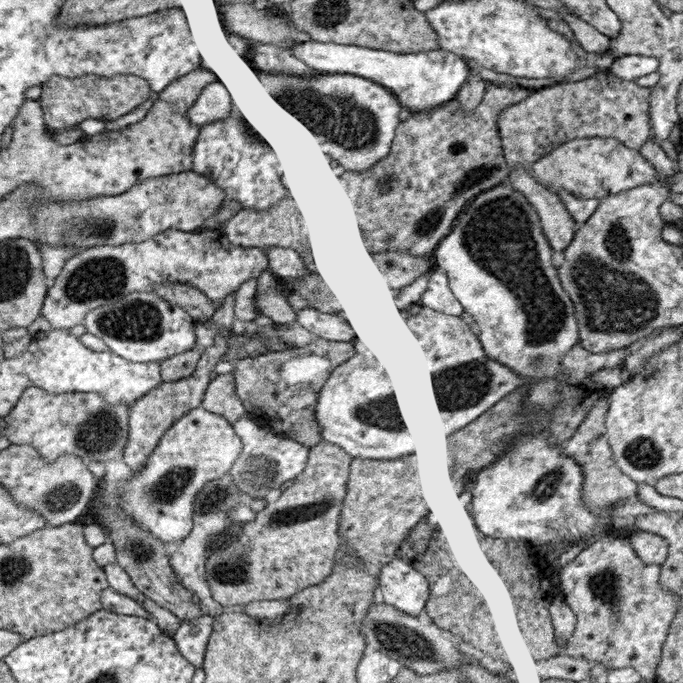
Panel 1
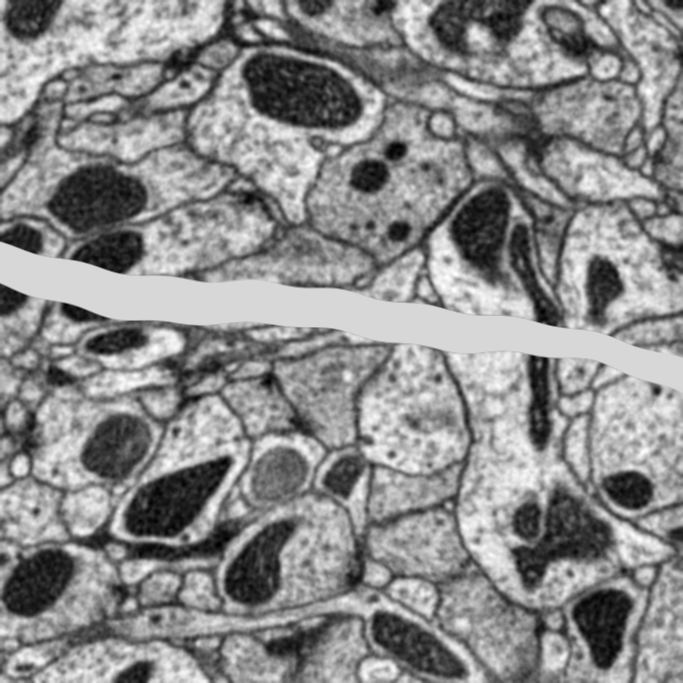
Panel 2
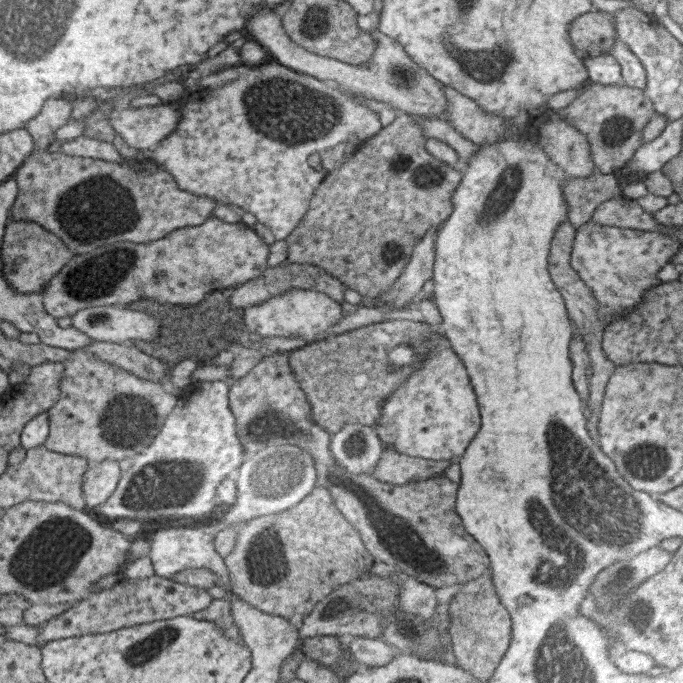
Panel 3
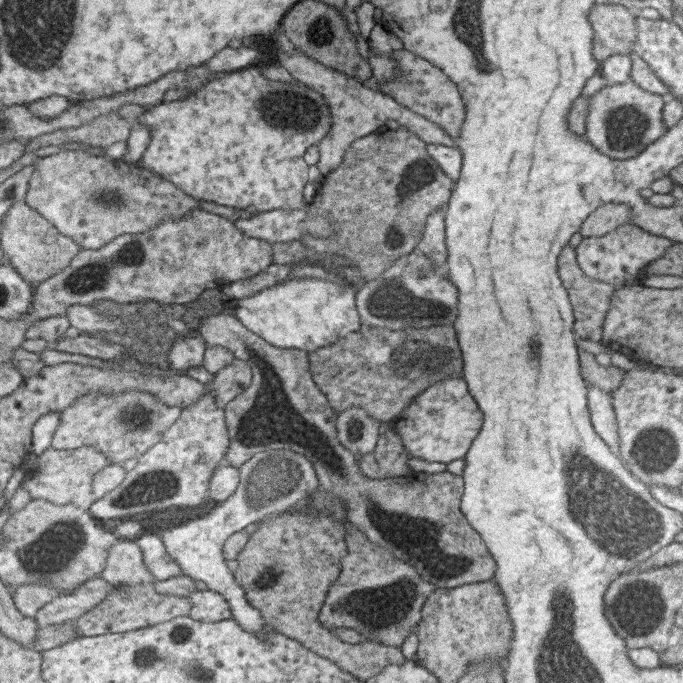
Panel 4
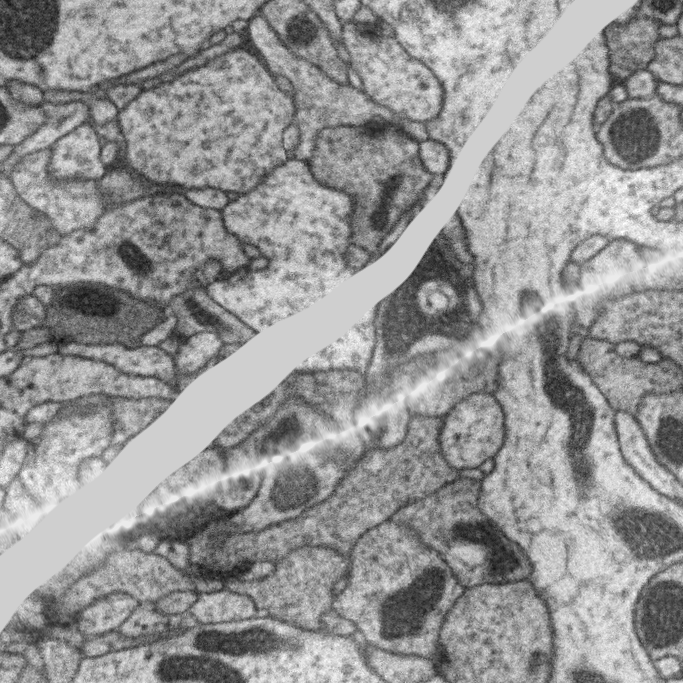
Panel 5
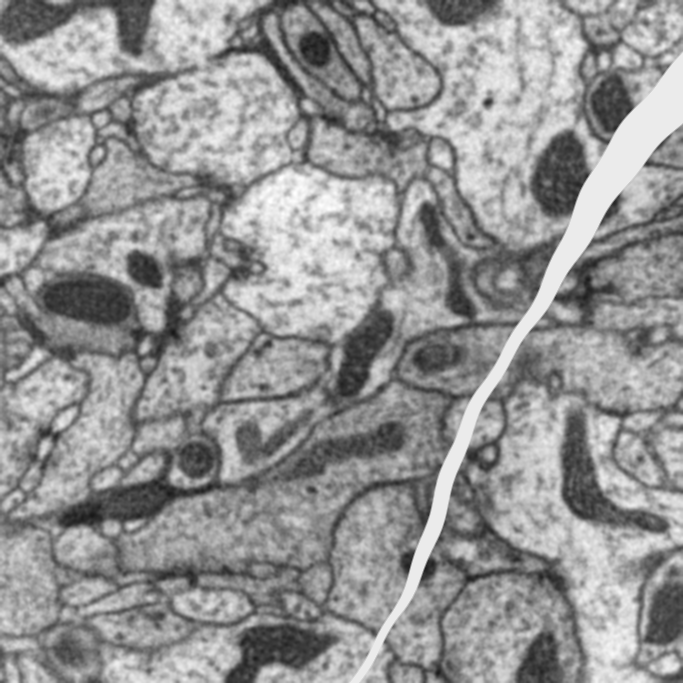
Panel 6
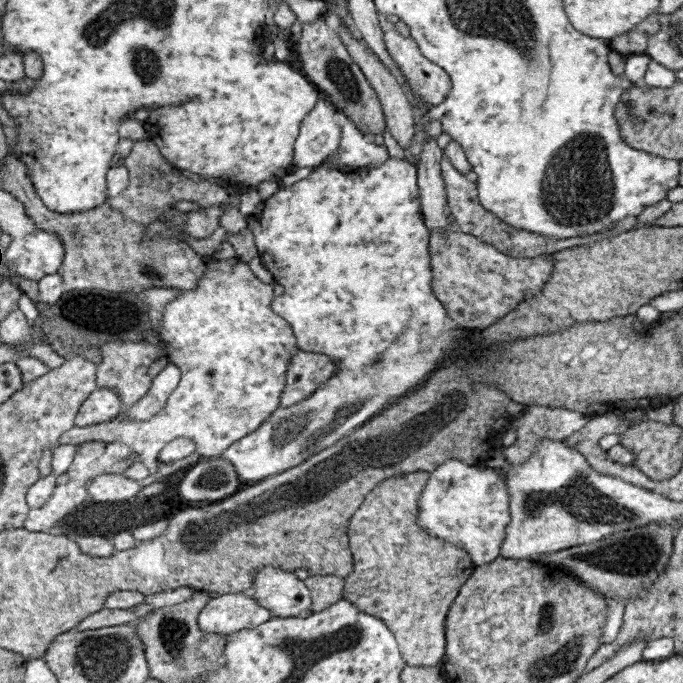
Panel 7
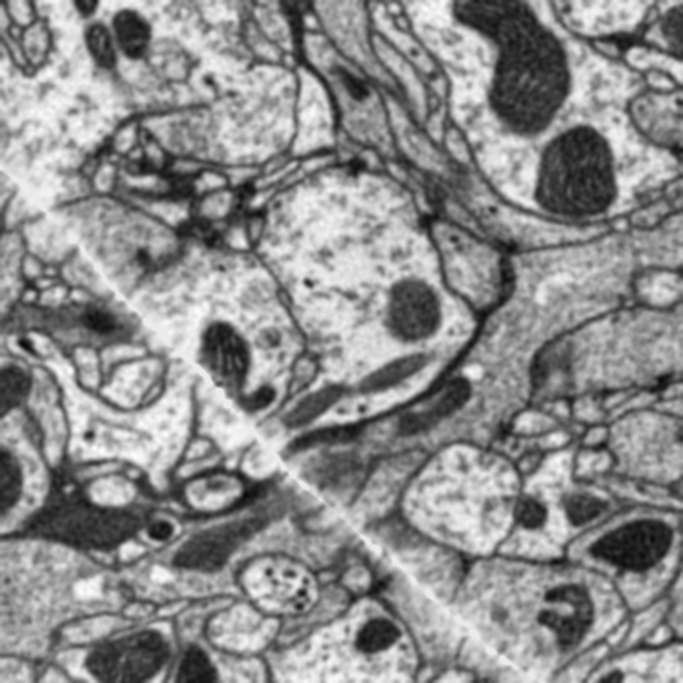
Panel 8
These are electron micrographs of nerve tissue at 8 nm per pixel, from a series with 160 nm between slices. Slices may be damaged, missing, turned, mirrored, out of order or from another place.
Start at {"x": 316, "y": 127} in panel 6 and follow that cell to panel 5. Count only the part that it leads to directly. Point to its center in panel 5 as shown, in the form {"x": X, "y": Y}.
{"x": 379, "y": 164}

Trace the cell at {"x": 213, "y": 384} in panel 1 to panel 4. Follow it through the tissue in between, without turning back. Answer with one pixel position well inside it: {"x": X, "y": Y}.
{"x": 418, "y": 518}

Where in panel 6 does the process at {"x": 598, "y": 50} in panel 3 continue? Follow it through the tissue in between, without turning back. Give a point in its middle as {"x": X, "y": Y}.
{"x": 603, "y": 29}

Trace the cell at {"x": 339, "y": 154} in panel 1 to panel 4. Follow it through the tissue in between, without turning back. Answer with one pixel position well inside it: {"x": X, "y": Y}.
{"x": 239, "y": 141}

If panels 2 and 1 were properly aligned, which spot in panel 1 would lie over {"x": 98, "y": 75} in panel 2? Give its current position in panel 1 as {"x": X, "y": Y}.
{"x": 80, "y": 96}

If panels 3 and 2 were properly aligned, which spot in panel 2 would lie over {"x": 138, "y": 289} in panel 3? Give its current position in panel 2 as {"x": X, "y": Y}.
{"x": 142, "y": 267}

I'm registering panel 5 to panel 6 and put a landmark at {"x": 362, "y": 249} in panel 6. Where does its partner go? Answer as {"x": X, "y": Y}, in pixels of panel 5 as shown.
{"x": 356, "y": 248}

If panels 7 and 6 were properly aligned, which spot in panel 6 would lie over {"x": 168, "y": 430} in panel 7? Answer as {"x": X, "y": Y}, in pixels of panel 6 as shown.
{"x": 150, "y": 420}

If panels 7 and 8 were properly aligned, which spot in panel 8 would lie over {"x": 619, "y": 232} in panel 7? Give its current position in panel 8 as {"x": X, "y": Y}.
{"x": 612, "y": 225}

